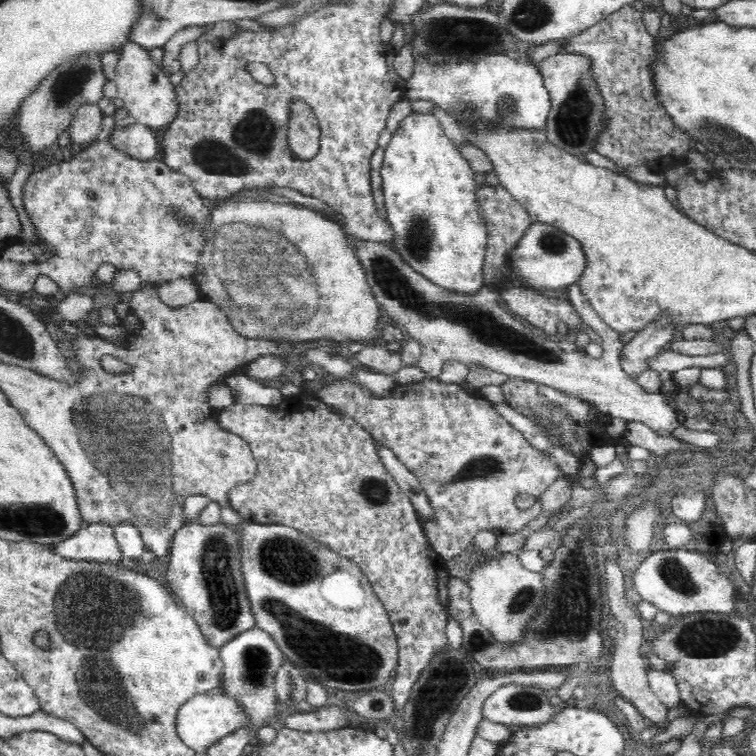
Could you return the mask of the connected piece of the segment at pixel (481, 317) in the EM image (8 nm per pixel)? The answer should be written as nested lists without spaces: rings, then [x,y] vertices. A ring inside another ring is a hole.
[[[352,241],[356,246],[355,256],[365,272],[367,283],[378,303],[382,304],[385,316],[401,327],[407,338],[416,339],[422,345],[422,356],[414,367],[426,372],[430,379],[437,380],[446,361],[462,364],[480,364],[502,375],[523,379],[530,383],[555,388],[583,402],[594,404],[601,414],[624,418],[628,422],[642,422],[660,436],[670,436],[683,425],[685,415],[677,409],[673,397],[662,392],[648,393],[622,369],[620,352],[627,344],[622,334],[608,326],[589,300],[581,293],[577,283],[568,287],[568,300],[573,304],[587,328],[602,344],[600,358],[566,352],[556,342],[540,338],[534,331],[522,325],[510,315],[500,301],[499,293],[485,284],[474,295],[446,291],[430,282],[414,270],[396,252],[391,244],[374,241]]]

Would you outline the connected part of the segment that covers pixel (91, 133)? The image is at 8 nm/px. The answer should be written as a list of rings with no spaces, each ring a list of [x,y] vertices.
[[[98,104],[83,105],[72,119],[69,127],[71,143],[77,147],[81,144],[97,140],[102,131],[104,115]]]

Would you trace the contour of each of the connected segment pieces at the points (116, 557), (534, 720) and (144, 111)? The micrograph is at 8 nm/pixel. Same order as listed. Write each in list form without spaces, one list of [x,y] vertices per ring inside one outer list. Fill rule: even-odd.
[[[103,523],[84,525],[70,538],[53,545],[53,552],[62,559],[122,565],[123,554],[113,528]]]
[[[504,684],[483,702],[482,717],[514,729],[542,726],[554,720],[561,708],[548,701],[551,695],[537,686]]]
[[[126,42],[122,46],[116,68],[114,82],[117,84],[117,98],[122,100],[123,108],[134,118],[135,124],[153,131],[170,128],[179,116],[179,98],[169,75],[162,65],[156,64],[149,50],[139,44]]]

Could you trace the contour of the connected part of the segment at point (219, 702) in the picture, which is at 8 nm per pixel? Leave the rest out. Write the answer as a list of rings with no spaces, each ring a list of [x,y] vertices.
[[[220,687],[193,696],[190,700],[186,700],[178,711],[176,729],[178,737],[198,753],[204,753],[210,745],[216,744],[223,736],[253,726],[242,704],[238,703],[233,696],[226,695]]]

